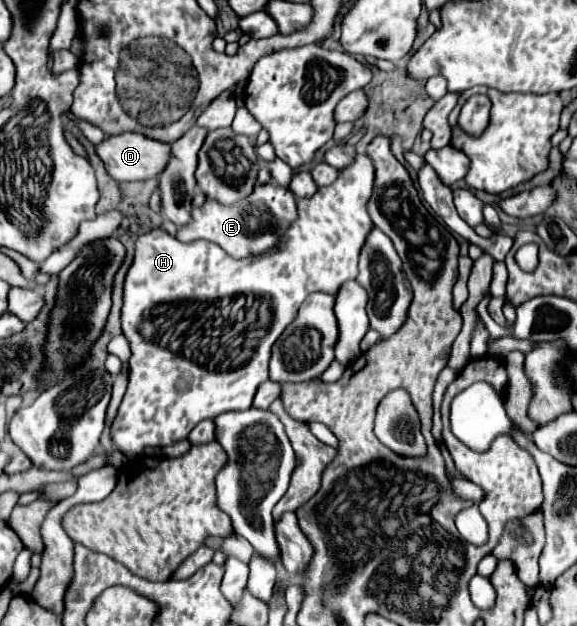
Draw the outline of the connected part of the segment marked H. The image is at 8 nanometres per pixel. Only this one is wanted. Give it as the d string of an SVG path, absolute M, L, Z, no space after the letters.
M358 154L356 162L344 170L340 170L340 176L334 184L320 188L312 198L298 198L298 218L294 222L292 228L288 228L288 232L284 232L282 240L278 240L278 244L254 258L244 258L244 260L232 260L220 246L208 242L208 240L196 240L190 244L182 244L180 240L176 240L174 236L170 236L164 228L154 228L146 234L142 234L136 240L136 252L134 252L134 262L128 268L126 280L124 280L124 306L122 306L122 332L130 342L132 348L132 356L130 356L130 378L128 378L128 390L124 394L124 400L120 404L118 416L112 424L112 442L114 446L128 458L136 458L144 452L146 446L170 446L182 438L186 438L192 428L206 420L206 418L216 418L220 412L230 412L230 410L244 410L244 408L252 408L252 400L256 396L256 388L268 380L268 360L272 356L272 344L280 338L280 334L284 332L284 328L296 318L300 304L304 302L304 298L316 290L328 292L328 294L336 294L340 290L340 286L348 280L356 280L356 264L360 258L360 248L364 248L364 240L368 238L368 232L372 232L374 224L372 218L368 216L368 200L374 192L375 178L374 164L370 160L368 154Z

